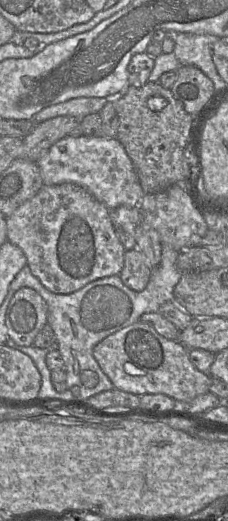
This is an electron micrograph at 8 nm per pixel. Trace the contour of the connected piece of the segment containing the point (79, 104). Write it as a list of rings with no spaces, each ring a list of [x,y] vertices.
[[[78,97],[51,105],[36,113],[32,120],[41,123],[57,116],[71,116],[81,120],[84,116],[99,113],[109,99],[100,97]]]

